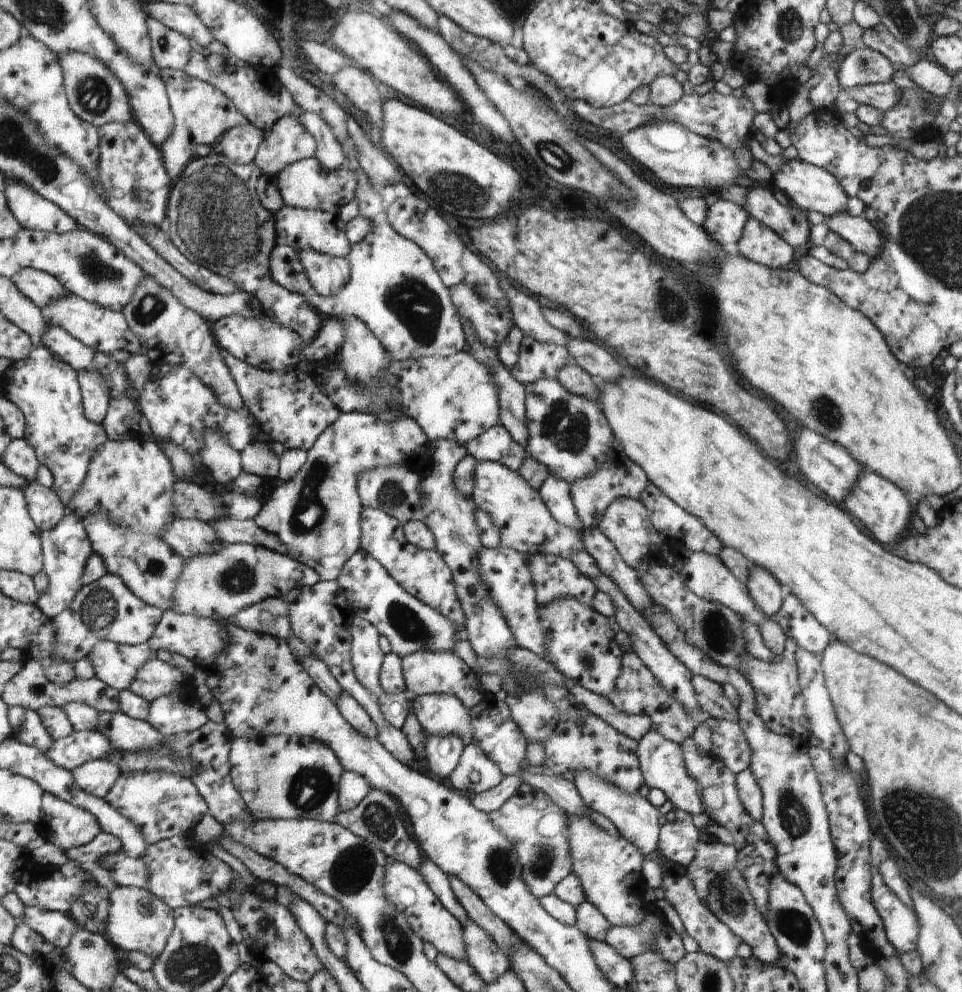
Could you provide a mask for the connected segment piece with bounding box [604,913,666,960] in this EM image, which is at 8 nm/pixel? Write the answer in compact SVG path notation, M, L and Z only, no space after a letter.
M648 913L648 916L633 927L615 926L607 930L604 941L617 950L625 959L630 960L643 952L652 950L658 940L659 930L666 924L665 918Z

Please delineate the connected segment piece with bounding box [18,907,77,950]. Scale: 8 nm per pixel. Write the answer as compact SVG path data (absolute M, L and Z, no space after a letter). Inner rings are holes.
M26 907L18 923L25 923L54 947L65 950L72 933L77 929L73 918L60 911L44 910L40 907Z

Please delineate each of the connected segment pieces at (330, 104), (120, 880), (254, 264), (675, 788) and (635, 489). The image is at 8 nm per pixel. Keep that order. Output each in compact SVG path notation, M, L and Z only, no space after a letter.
M280 68L276 73L303 112L318 114L340 142L349 136L349 116L330 95L298 77L292 68Z
M120 850L115 863L109 868L110 876L116 884L123 887L147 888L147 868L142 859L130 858Z
M218 151L205 157L192 158L183 176L176 181L176 190L171 190L165 229L174 246L190 262L228 277L239 289L253 294L259 300L266 318L278 318L286 328L296 331L303 344L307 345L321 330L324 316L308 304L304 295L286 290L271 277L271 253L274 252L274 238L277 238L277 234L274 234L275 214L263 206L262 197L256 190L261 174L256 163L237 165L224 154L218 154Z
M650 729L638 741L636 754L639 758L639 767L644 777L644 783L648 788L658 788L666 795L667 800L672 802L674 810L687 812L690 816L705 812L700 798L699 784L688 772L681 746L664 738L658 731Z
M615 438L605 450L605 461L592 474L575 480L569 484L570 494L576 514L584 528L594 529L599 525L604 511L616 498L638 499L640 493L648 486L646 473L624 452L620 441Z

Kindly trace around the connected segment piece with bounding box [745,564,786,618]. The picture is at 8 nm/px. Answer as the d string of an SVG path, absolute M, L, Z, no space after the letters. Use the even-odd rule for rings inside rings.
M750 564L748 582L745 584L749 595L766 618L780 610L785 588L766 570L757 564Z

